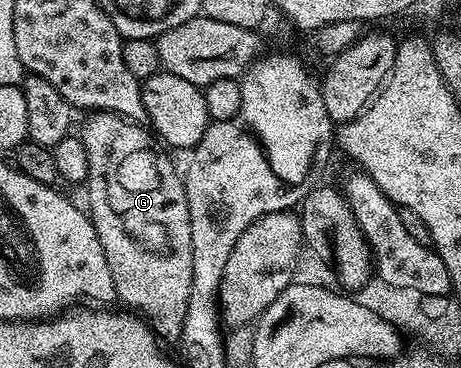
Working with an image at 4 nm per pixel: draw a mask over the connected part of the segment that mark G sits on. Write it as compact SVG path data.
M94 111L87 117L90 118L80 130L82 142L88 151L88 175L84 190L90 196L88 212L96 227L100 247L104 247L108 271L112 271L117 300L122 300L130 308L127 310L145 318L163 342L177 342L182 336L184 317L192 295L192 223L188 215L183 174L179 166L177 169L170 162L171 154L159 144L155 134L145 124L129 121L118 113Z

